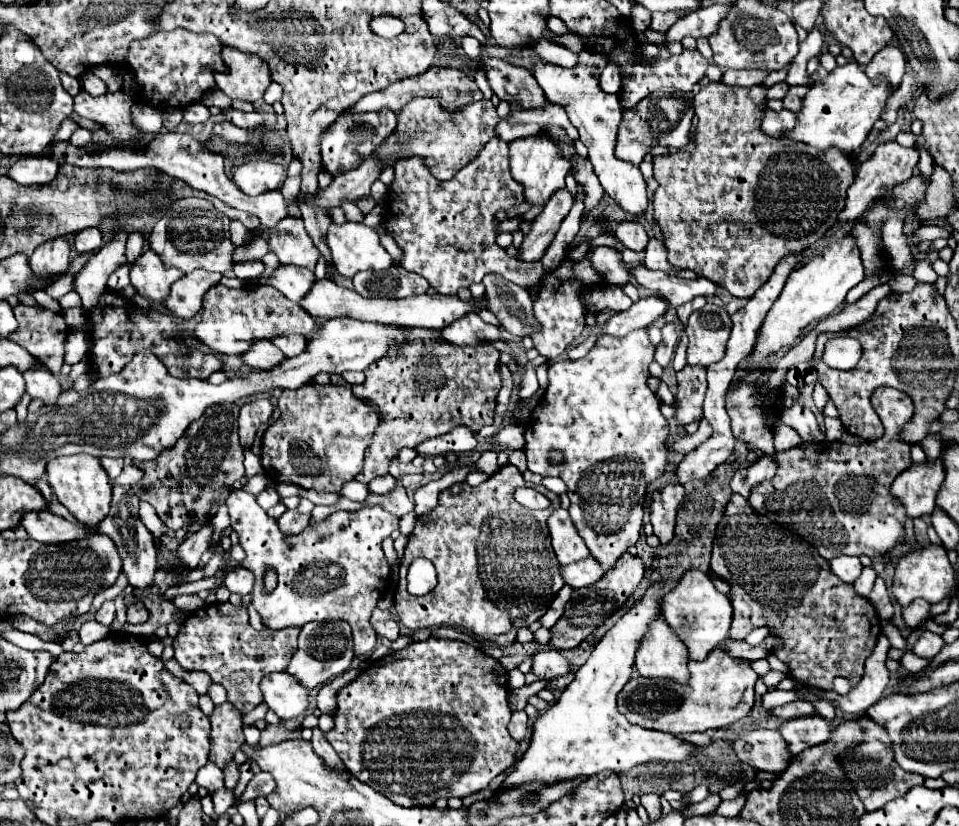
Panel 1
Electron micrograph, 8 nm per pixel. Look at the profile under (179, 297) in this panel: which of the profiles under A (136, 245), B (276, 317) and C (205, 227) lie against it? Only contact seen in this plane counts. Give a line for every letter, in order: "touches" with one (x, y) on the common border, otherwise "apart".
A: apart
B: touches (206, 292)
C: touches (207, 270)

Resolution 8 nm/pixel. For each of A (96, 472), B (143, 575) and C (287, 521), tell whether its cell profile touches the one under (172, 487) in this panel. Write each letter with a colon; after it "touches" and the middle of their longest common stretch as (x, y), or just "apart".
A: apart
B: touches (135, 493)
C: apart

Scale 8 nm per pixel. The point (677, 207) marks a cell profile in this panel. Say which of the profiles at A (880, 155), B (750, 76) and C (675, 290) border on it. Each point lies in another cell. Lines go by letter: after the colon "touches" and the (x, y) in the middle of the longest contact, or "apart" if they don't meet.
A: touches (846, 192)
B: touches (740, 85)
C: touches (709, 279)

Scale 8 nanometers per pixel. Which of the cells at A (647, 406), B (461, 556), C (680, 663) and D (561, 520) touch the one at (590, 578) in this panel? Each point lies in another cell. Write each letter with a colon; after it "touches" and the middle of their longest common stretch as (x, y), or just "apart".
A: touches (598, 561)
B: touches (562, 576)
C: apart
D: touches (576, 561)

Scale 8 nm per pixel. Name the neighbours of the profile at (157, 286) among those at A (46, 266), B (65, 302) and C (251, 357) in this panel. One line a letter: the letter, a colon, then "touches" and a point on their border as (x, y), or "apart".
A: apart
B: apart
C: apart

